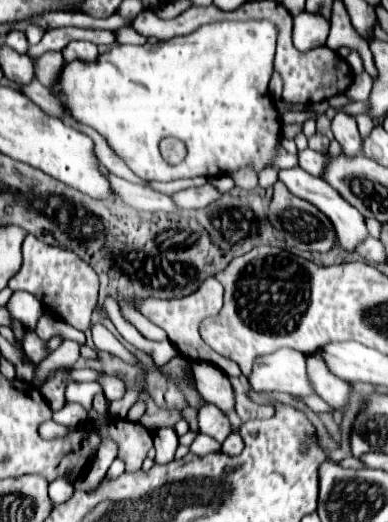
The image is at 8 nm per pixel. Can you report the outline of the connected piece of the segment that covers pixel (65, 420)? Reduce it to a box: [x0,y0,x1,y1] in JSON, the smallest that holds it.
[53,402,87,424]

